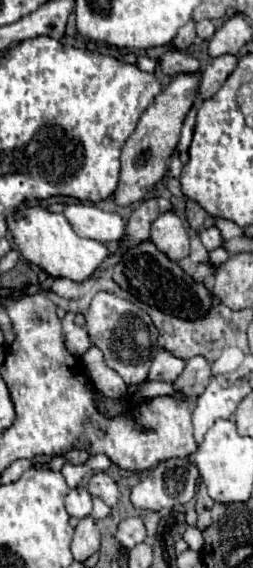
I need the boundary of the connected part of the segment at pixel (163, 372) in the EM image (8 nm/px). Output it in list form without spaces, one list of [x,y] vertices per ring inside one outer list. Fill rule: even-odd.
[[[160,348],[158,354],[154,356],[154,362],[152,362],[152,368],[150,368],[150,374],[148,374],[148,380],[162,380],[162,382],[174,382],[182,370],[186,366],[186,360],[174,356],[172,352]]]

